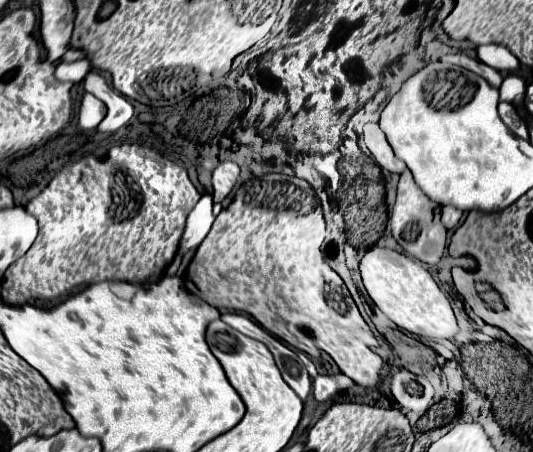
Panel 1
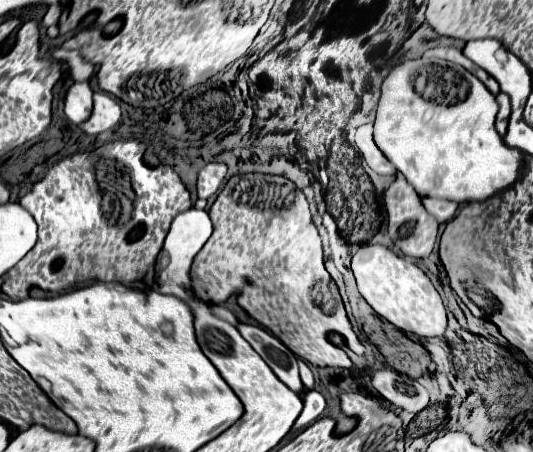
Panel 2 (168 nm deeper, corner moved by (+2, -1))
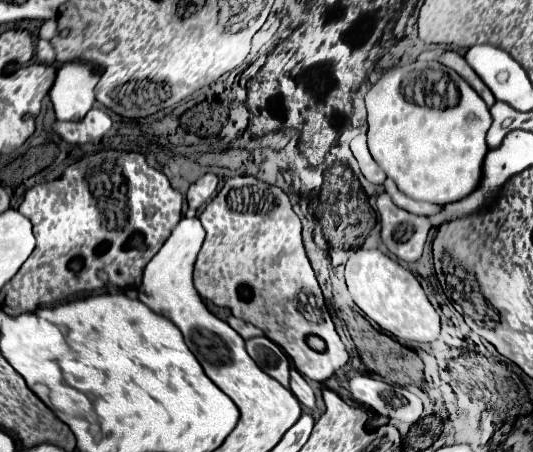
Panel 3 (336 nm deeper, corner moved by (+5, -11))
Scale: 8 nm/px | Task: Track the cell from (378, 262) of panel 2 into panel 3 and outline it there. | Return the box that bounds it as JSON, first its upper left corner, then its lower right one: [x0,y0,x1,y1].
[345,250,439,342]

